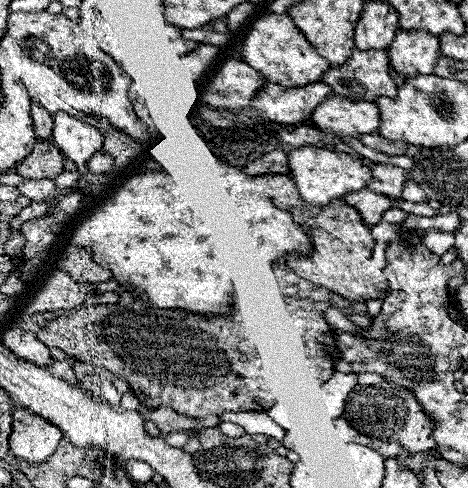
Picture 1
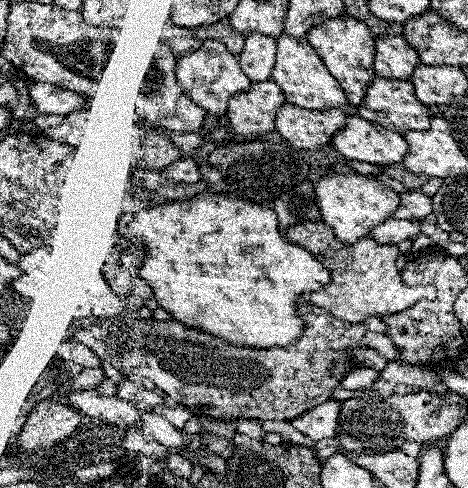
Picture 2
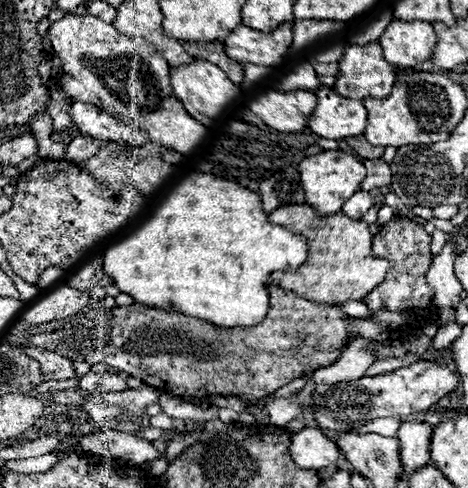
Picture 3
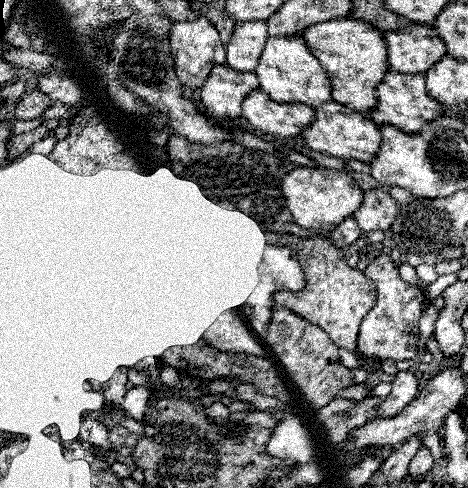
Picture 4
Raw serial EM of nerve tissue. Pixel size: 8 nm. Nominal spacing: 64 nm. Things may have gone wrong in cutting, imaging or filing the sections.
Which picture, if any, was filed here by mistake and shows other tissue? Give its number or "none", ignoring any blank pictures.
none

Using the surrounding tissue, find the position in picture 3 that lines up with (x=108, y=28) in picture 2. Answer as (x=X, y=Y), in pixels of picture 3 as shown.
(x=142, y=46)

